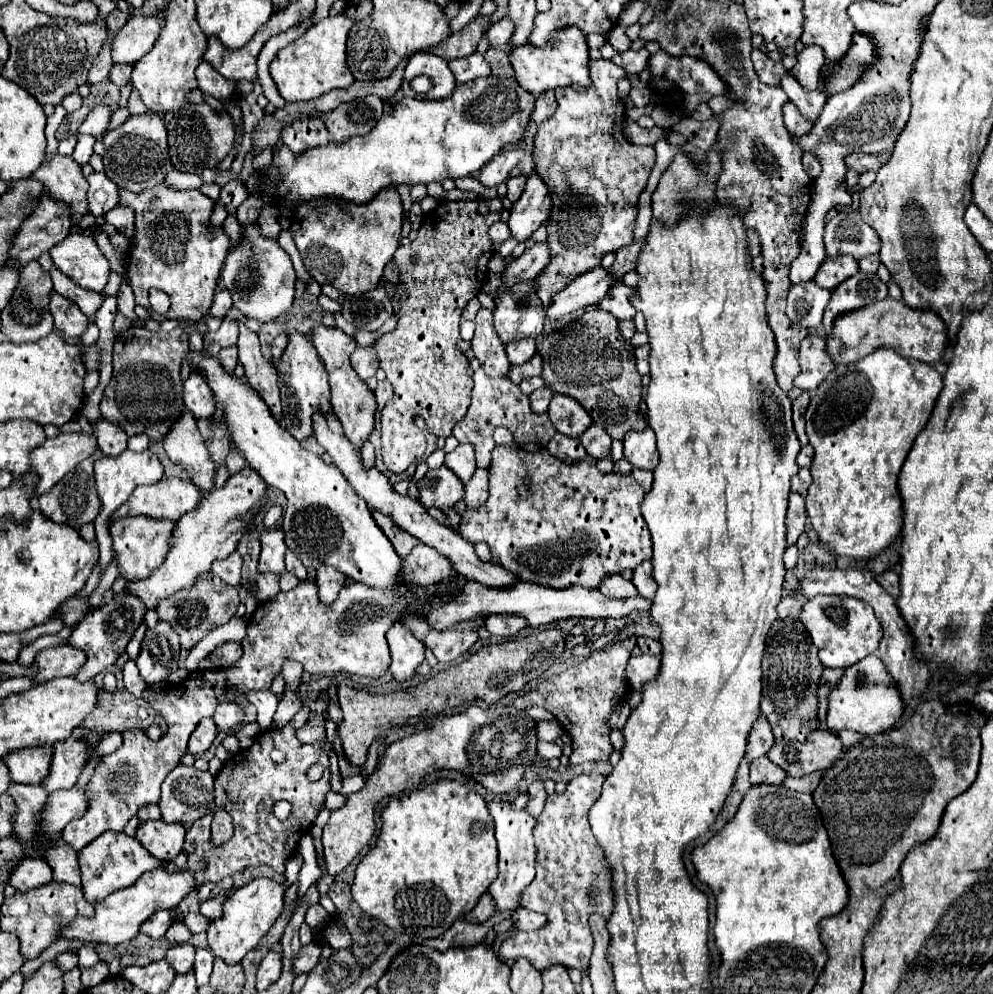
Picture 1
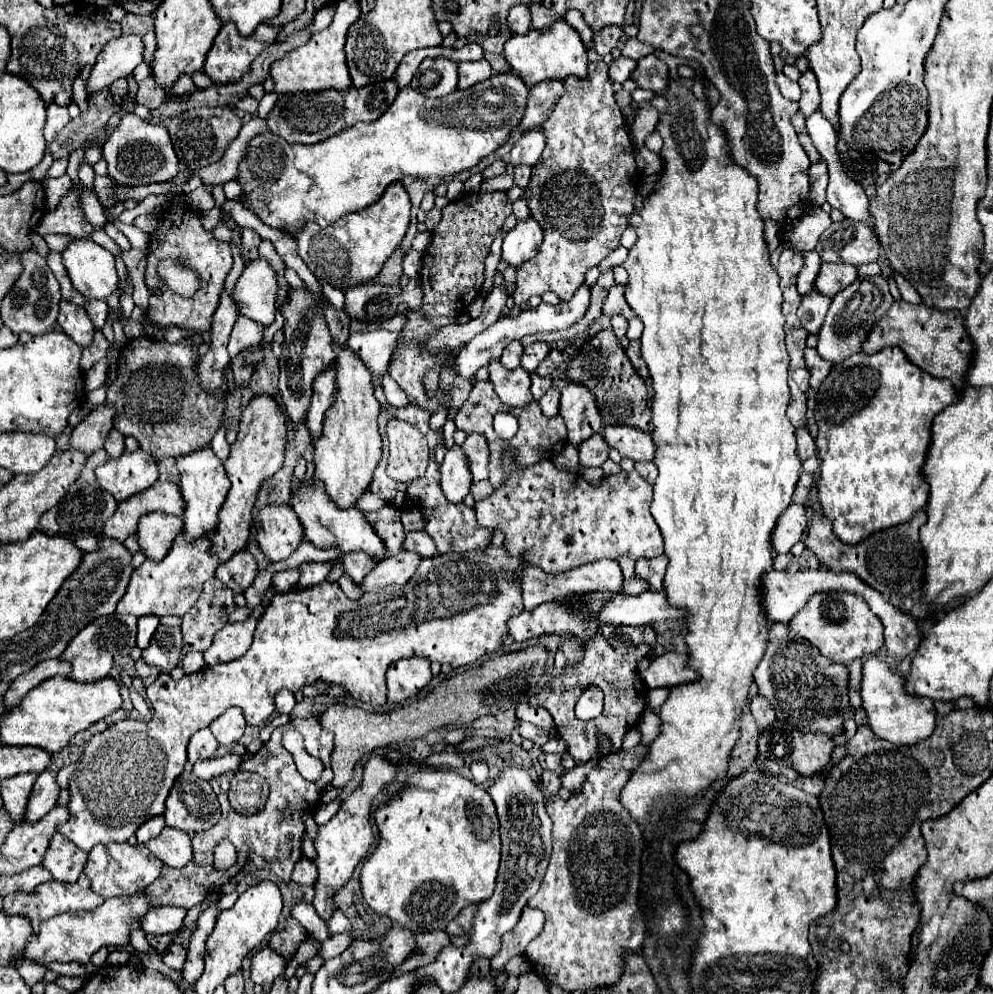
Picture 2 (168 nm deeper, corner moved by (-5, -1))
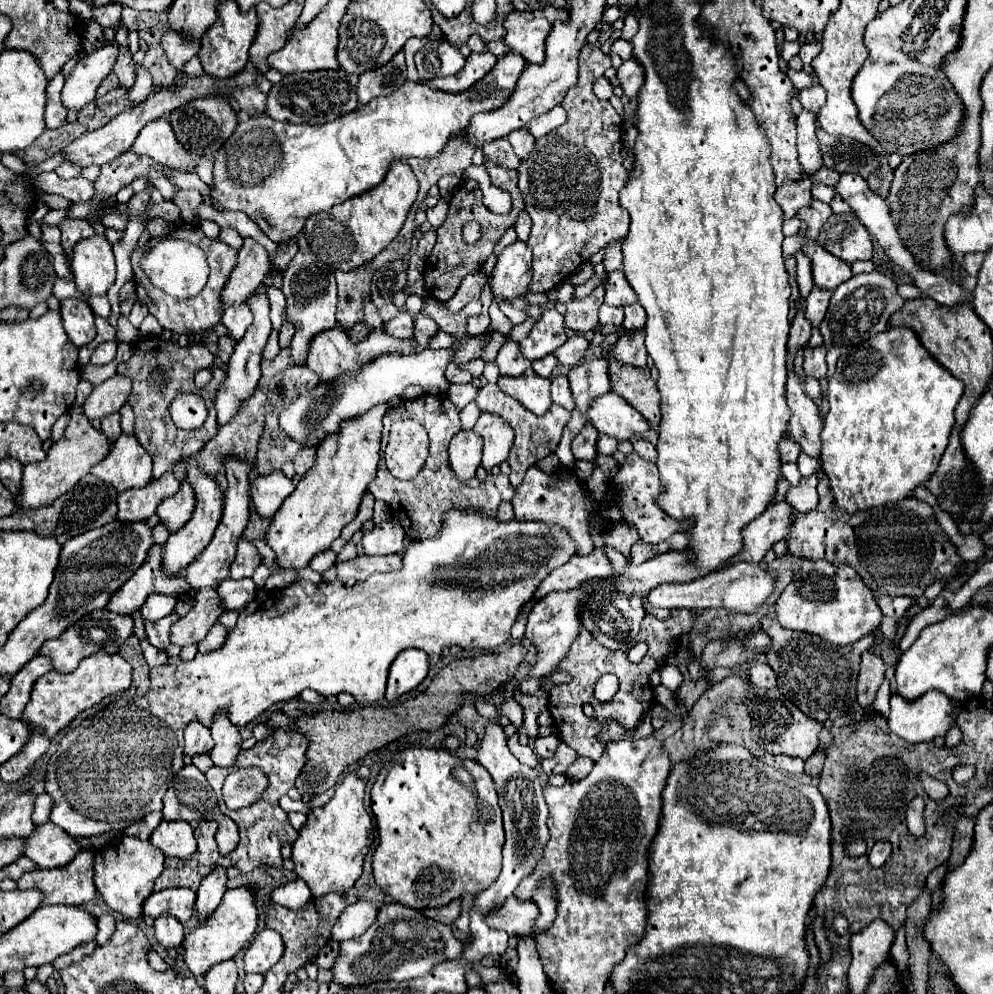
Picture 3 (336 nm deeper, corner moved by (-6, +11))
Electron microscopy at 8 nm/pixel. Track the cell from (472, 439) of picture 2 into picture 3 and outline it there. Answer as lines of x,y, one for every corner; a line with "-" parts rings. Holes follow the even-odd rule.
480,414
474,432
484,438
482,468
490,472
494,466
500,466
508,458
514,432
500,416
490,416
490,414

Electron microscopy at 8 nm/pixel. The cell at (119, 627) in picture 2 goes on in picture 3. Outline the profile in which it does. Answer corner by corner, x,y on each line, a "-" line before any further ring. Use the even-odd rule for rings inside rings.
98,610
98,612
90,612
86,616
82,616
82,620
78,620
78,624
72,624
70,628
66,628
66,632
62,632
62,636
48,640
46,644
42,644
40,654
46,654
54,660
54,670
58,672
74,672
76,666
80,664
82,658
104,650
106,654
116,654
118,648
126,642
128,636
134,634
134,620
128,614
114,614
110,610

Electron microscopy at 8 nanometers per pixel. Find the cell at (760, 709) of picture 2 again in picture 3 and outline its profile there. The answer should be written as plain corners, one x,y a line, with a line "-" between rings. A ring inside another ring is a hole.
758,660
750,668
750,682
754,688
776,688
776,674
768,668
766,660

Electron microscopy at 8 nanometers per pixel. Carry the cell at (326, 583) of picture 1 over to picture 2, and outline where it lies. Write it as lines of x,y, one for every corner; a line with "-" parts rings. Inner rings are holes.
349,552
349,556
343,556
343,568
345,568
345,574
355,582
359,584
363,580
363,576
373,570
381,560
369,560
369,556
365,556
365,552

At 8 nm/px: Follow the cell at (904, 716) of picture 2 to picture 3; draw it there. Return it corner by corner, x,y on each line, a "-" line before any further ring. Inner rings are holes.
930,690
912,702
902,698
900,694
892,694
890,696
888,724
890,724
890,730
894,734
898,734
900,738
904,738
910,744
934,740
936,736
944,736
952,724
952,700
948,696
944,696
942,692
936,692
936,690

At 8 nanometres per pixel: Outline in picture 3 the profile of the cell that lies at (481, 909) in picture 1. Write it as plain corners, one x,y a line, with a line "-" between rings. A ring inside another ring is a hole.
454,900
446,908
430,910
430,916
442,924
452,924
460,916
460,912
462,912
462,900

